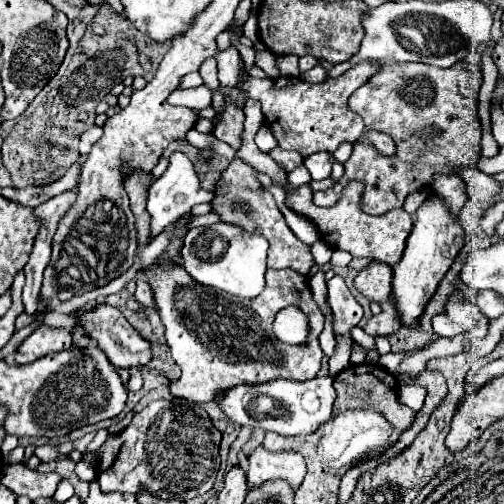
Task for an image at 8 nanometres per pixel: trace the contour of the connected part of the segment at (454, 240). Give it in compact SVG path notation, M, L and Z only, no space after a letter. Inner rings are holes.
M444 199L426 201L416 211L414 229L408 237L406 253L402 261L394 267L392 277L392 303L400 317L400 323L406 327L418 327L418 317L424 313L426 303L434 295L440 279L454 263L454 257L464 247L464 231L456 217L448 213L444 207Z

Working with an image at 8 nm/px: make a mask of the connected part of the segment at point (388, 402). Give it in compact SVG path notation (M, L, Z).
M362 363L362 365L348 365L346 369L342 369L336 375L336 403L334 403L334 413L336 411L346 411L346 409L378 409L394 427L394 437L392 441L398 441L400 433L408 429L408 425L412 425L416 411L412 411L410 407L402 405L398 401L396 389L398 381L378 363Z

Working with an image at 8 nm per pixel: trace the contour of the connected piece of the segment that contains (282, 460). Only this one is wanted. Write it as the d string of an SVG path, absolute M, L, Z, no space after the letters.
M258 447L248 457L248 487L258 489L268 481L284 479L292 491L298 489L306 475L306 465L300 453L266 453L266 449Z

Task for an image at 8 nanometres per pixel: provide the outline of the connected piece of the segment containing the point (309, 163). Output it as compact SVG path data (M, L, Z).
M326 151L314 153L314 155L310 155L310 157L304 161L304 165L306 165L306 169L310 171L312 179L326 179L326 177L330 177L332 163L334 163L334 159L332 159L332 155L326 153Z

